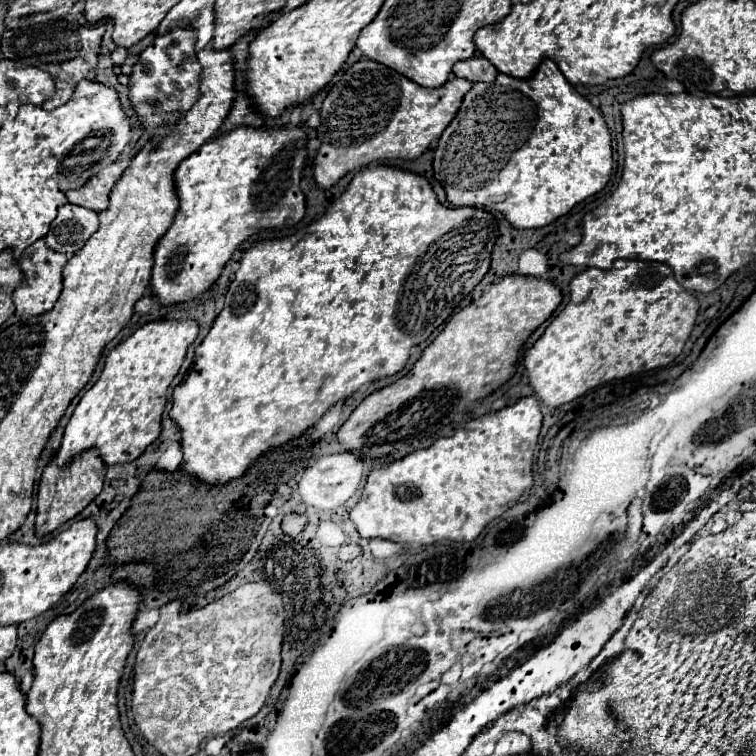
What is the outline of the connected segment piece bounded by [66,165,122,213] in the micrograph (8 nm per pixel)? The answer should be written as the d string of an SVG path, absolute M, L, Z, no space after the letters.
M116 165L106 167L104 171L94 175L82 189L66 191L66 197L70 203L82 205L86 209L94 209L98 213L98 211L108 207L110 191L112 191L114 183L120 179L120 175L122 175L120 167L116 167Z

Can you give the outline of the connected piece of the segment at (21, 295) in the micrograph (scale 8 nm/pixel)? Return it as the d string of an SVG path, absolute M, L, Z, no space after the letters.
M38 239L36 243L32 243L30 247L24 249L24 253L20 257L20 269L24 271L26 279L12 295L18 317L26 319L26 317L40 315L40 313L52 309L52 305L56 303L56 299L62 291L62 269L66 263L68 263L68 257L60 255L56 251L50 251L50 247L46 247L44 239Z

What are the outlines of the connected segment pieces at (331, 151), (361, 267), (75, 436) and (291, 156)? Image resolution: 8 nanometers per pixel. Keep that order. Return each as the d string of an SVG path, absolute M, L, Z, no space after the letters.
M360 59L354 65L350 65L340 81L336 81L332 85L332 89L328 91L322 109L320 109L320 125L316 129L318 139L322 141L316 161L314 161L314 177L316 183L324 189L332 187L340 177L344 177L348 171L354 169L362 169L374 161L380 159L416 159L420 157L430 143L434 143L436 139L440 139L442 131L448 127L448 123L454 119L462 97L466 95L466 91L472 87L472 83L468 79L458 79L456 75L452 75L442 87L436 89L426 89L418 83L414 83L412 79L406 79L404 75L388 69L382 63L374 63L372 59Z
M374 165L358 171L354 179L348 183L348 187L344 189L344 193L314 223L306 225L294 235L254 241L240 259L240 269L236 271L236 277L228 287L222 313L216 317L204 341L196 347L194 365L190 373L172 391L174 403L172 403L170 417L180 425L180 433L182 433L182 451L184 451L182 469L208 483L228 483L230 479L240 477L262 453L298 437L304 429L312 427L330 405L350 397L364 383L370 383L374 379L394 375L396 371L400 371L408 361L408 355L410 355L408 349L428 339L430 333L436 327L440 327L452 315L458 303L482 281L482 277L490 267L490 255L492 255L496 237L498 237L498 223L488 211L478 207L474 209L444 207L438 201L426 177L392 165Z
M156 319L144 323L126 341L108 351L104 369L98 381L78 401L62 445L56 453L56 463L64 465L66 459L96 447L104 463L128 463L136 459L160 435L162 413L166 407L168 385L178 373L186 349L198 335L198 321L194 319Z
M306 123L296 127L284 125L272 129L240 125L210 139L210 143L202 145L194 155L178 165L176 189L180 209L174 217L174 223L162 235L154 249L152 291L154 295L158 295L162 305L188 301L204 293L220 277L222 267L230 261L236 247L250 235L270 227L292 227L304 217L306 197L300 191L300 175L308 155L306 143L310 139L310 133L312 129Z

